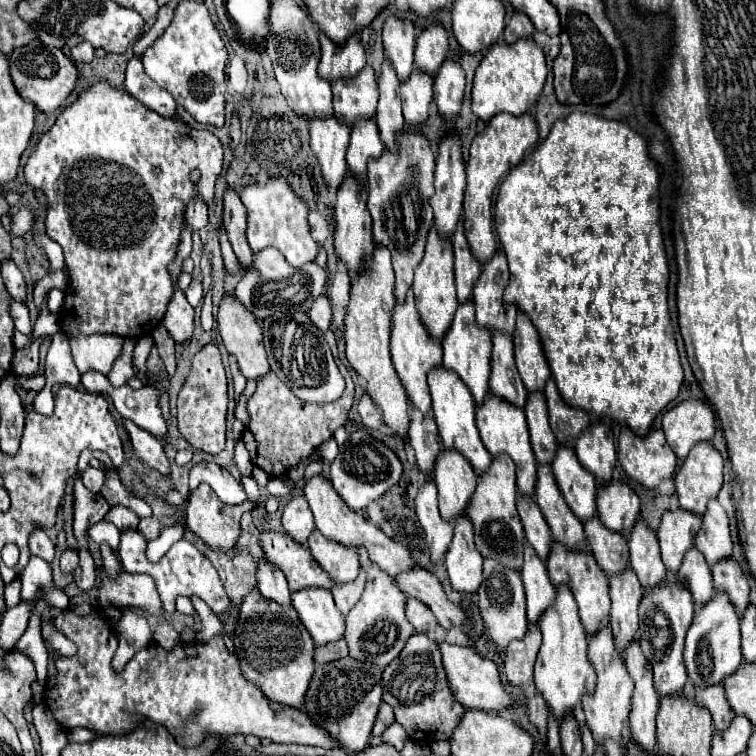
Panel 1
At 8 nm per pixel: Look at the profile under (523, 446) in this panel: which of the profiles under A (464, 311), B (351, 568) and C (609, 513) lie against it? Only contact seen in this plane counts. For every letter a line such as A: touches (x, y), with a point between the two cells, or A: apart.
A: touches (485, 402)
B: apart
C: apart

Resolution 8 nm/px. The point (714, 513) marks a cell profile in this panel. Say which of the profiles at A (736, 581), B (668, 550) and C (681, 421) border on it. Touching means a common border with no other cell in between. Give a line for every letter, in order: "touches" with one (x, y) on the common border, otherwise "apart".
A: touches (721, 561)
B: touches (697, 532)
C: apart

